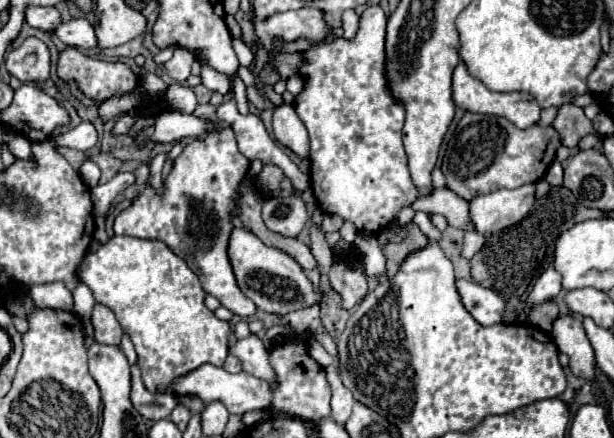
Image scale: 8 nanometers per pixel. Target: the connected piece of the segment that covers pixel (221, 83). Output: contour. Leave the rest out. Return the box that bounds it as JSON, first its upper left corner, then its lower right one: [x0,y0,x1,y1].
[199,60,230,94]

